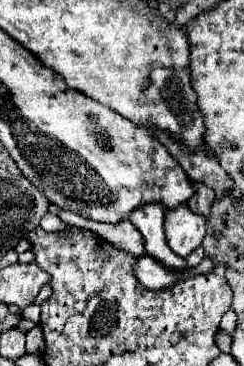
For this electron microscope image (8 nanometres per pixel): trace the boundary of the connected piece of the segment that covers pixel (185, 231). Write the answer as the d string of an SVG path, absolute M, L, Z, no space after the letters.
M187 205L175 207L175 211L165 211L165 235L169 247L179 257L187 257L205 237L205 219L195 215Z

